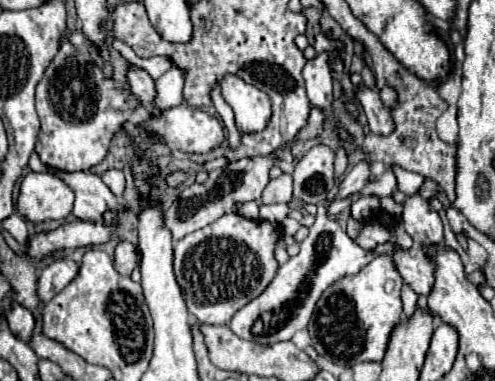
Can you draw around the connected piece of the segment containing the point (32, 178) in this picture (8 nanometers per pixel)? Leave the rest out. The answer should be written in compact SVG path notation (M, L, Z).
M30 171L22 183L16 201L16 211L32 225L64 219L72 211L74 193L58 177L50 173Z

